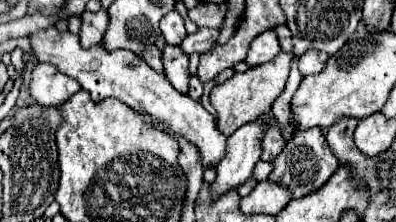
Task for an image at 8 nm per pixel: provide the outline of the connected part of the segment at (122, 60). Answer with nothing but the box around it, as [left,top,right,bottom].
[31,28,227,168]

